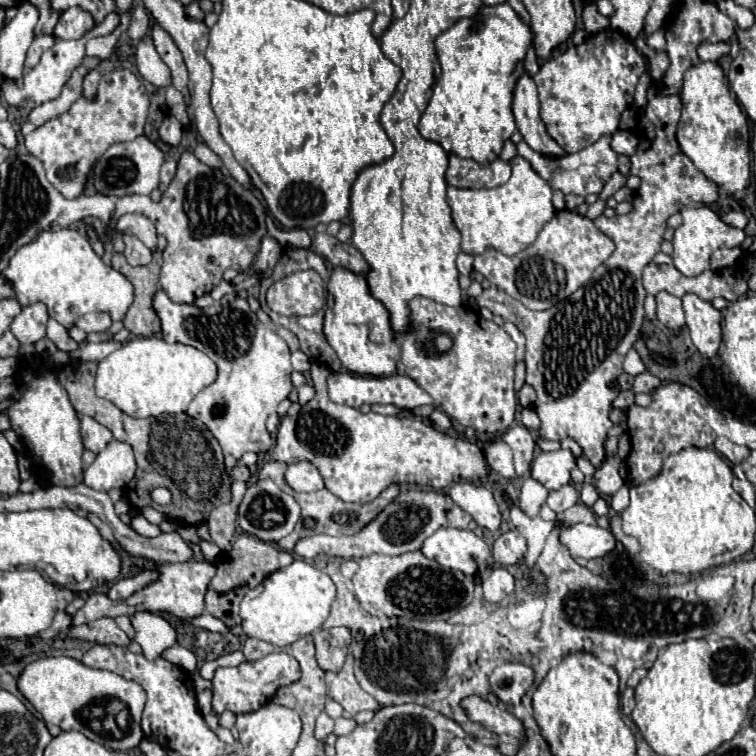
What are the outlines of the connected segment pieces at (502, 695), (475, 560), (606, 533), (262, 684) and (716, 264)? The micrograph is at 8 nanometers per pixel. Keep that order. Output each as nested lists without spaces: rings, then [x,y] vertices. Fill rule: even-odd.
[[[506,662],[498,666],[490,676],[492,692],[506,706],[520,704],[520,698],[532,686],[532,682],[534,682],[532,668],[518,662]]]
[[[440,528],[424,542],[422,554],[436,560],[444,568],[474,576],[492,552],[488,544],[472,530]]]
[[[576,524],[570,528],[564,528],[560,534],[562,544],[568,546],[572,556],[580,558],[602,558],[610,554],[616,548],[616,538],[610,530],[604,530],[600,526],[588,526],[588,524]]]
[[[286,652],[268,654],[256,662],[242,662],[236,668],[218,668],[216,676],[212,680],[212,692],[214,692],[212,708],[216,714],[222,714],[224,710],[230,710],[234,714],[254,712],[260,706],[264,706],[266,702],[270,702],[280,686],[292,684],[298,678],[300,678],[300,666]]]
[[[720,248],[712,254],[712,270],[720,270],[720,268],[726,268],[726,266],[732,266],[740,256],[744,254],[744,248]]]

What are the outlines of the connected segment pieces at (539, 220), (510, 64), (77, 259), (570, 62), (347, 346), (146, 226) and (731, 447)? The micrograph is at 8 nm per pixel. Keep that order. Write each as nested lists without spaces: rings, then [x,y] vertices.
[[[514,156],[510,166],[510,180],[498,188],[464,190],[448,186],[448,204],[452,208],[454,224],[462,234],[462,250],[466,254],[476,256],[492,246],[506,256],[514,256],[528,248],[536,240],[540,228],[544,228],[544,224],[556,214],[550,184],[540,178],[522,156]]]
[[[508,2],[482,6],[474,18],[460,18],[436,38],[436,54],[442,66],[440,80],[422,114],[418,132],[438,142],[448,154],[490,164],[514,134],[512,92],[522,74],[522,62],[534,34]]]
[[[72,228],[42,232],[36,240],[22,246],[4,270],[4,278],[12,284],[22,306],[44,302],[50,318],[64,328],[72,328],[74,322],[88,312],[108,312],[112,320],[122,320],[134,300],[130,280],[112,266],[106,266],[92,250],[88,238]]]
[[[606,30],[596,36],[586,38],[580,46],[570,46],[564,54],[548,60],[540,72],[534,76],[534,82],[538,86],[540,96],[540,118],[544,120],[548,134],[562,144],[562,148],[568,154],[580,152],[582,148],[594,144],[604,134],[614,134],[620,124],[620,114],[626,110],[634,98],[634,88],[638,84],[638,78],[644,74],[646,64],[644,58],[636,52],[634,44],[616,30]]]
[[[334,268],[326,297],[324,336],[336,350],[344,368],[364,376],[390,376],[396,372],[400,346],[390,324],[390,314],[380,300],[370,294],[364,276],[356,276],[344,268]]]
[[[124,214],[118,222],[116,222],[116,232],[122,232],[122,234],[132,234],[132,236],[138,236],[150,250],[156,250],[156,228],[154,224],[142,216],[142,214]]]
[[[718,434],[714,442],[714,447],[719,453],[727,458],[733,464],[739,464],[748,458],[748,453],[746,453],[746,447],[744,444],[736,444],[732,442],[730,438]]]

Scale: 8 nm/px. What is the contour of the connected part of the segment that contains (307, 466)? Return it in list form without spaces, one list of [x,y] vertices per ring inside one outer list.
[[[306,460],[288,466],[286,482],[296,492],[318,492],[320,488],[324,488],[324,480],[322,480],[318,468]]]

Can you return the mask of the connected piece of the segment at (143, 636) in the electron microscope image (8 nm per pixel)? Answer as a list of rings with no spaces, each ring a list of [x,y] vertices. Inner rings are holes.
[[[154,612],[132,614],[132,626],[136,630],[134,640],[142,646],[148,660],[156,660],[166,648],[176,642],[176,632],[166,618]]]

